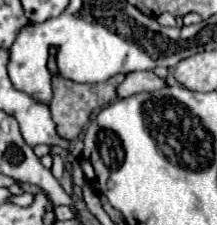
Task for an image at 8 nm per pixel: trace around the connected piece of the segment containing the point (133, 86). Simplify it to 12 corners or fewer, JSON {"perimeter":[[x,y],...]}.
{"perimeter":[[154,71],[128,73],[116,87],[118,97],[156,91],[166,81]]}

